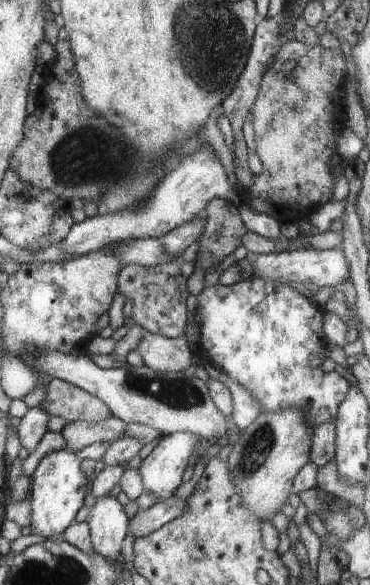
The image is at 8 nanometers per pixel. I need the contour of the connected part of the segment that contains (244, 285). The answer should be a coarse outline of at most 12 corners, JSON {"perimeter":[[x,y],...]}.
{"perimeter":[[204,286],[200,346],[262,412],[304,408],[310,462],[336,454],[346,380],[320,368],[306,296]]}

